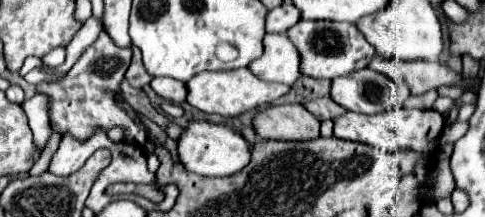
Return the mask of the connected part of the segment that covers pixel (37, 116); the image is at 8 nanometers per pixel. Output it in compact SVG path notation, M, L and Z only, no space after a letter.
M35 92L33 98L23 102L23 110L27 114L29 126L35 134L35 144L43 148L49 136L49 110L51 110L51 98L43 92Z

